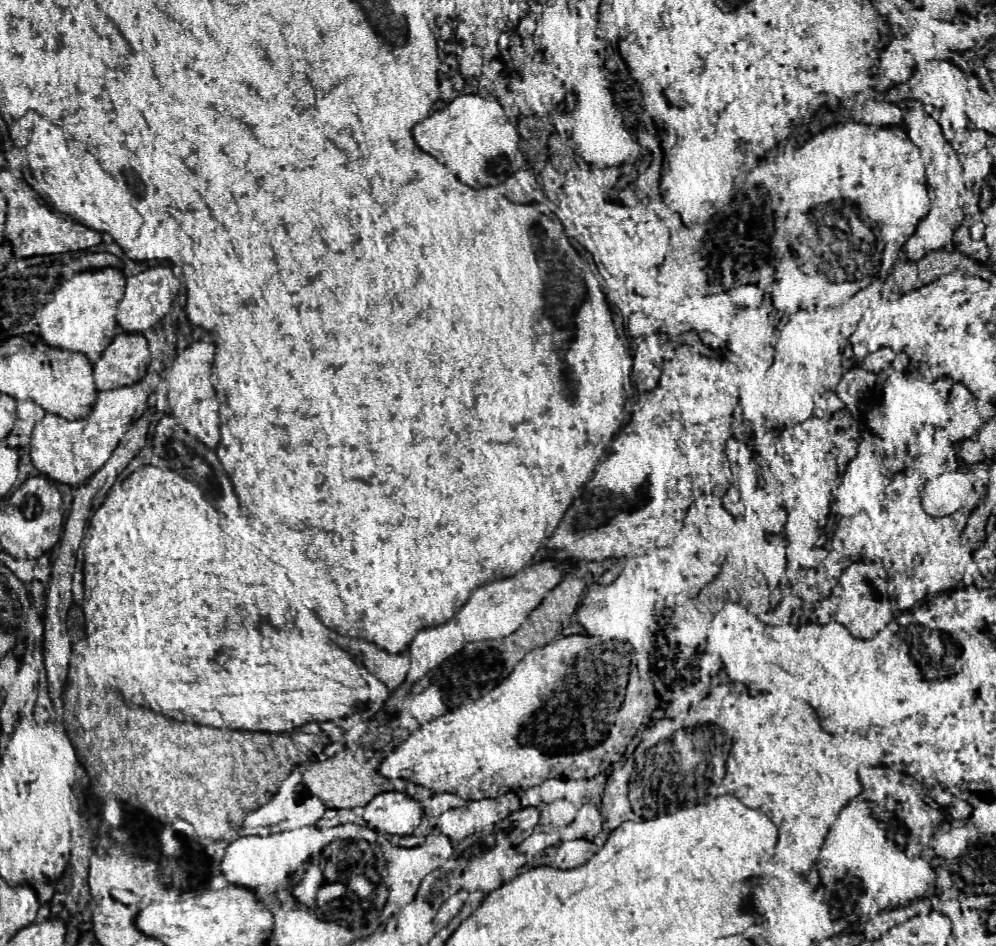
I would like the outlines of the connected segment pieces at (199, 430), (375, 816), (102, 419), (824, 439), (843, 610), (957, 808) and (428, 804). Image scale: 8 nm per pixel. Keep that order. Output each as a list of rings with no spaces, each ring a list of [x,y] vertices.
[[[198,340],[182,350],[166,368],[164,384],[166,384],[166,400],[172,410],[172,416],[188,434],[196,436],[208,448],[216,448],[220,430],[218,430],[218,402],[214,400],[214,390],[208,380],[210,364],[214,358],[214,346],[208,340]]]
[[[380,792],[362,808],[362,818],[372,830],[394,836],[412,834],[420,822],[416,804],[402,792]]]
[[[114,388],[108,392],[98,392],[90,414],[82,420],[62,420],[58,416],[46,414],[30,430],[30,460],[34,468],[54,482],[62,484],[82,484],[88,480],[112,454],[116,444],[128,432],[136,410],[136,398],[130,388]]]
[[[810,416],[808,420],[784,428],[778,434],[778,444],[762,446],[762,458],[776,470],[776,482],[760,482],[766,492],[776,492],[782,498],[782,508],[788,512],[784,524],[786,540],[798,540],[812,546],[818,538],[818,524],[826,524],[830,514],[830,484],[836,476],[836,425],[833,420]]]
[[[858,560],[858,562],[852,562],[842,572],[838,584],[832,588],[828,604],[830,604],[832,612],[834,612],[834,620],[844,624],[854,636],[858,636],[858,638],[872,638],[874,634],[878,634],[882,628],[886,628],[894,620],[888,600],[876,598],[876,596],[880,596],[876,566],[872,562]]]
[[[956,800],[956,802],[954,802],[954,806],[946,810],[946,814],[948,814],[950,818],[960,820],[960,818],[968,818],[968,816],[972,814],[972,811],[973,808],[968,804],[968,802],[964,802],[964,800]]]
[[[436,794],[420,804],[422,814],[426,814],[430,818],[438,818],[442,812],[446,812],[454,806],[456,806],[456,796],[452,796],[452,794]]]

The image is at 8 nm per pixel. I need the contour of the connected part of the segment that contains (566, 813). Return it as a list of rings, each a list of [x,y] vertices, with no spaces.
[[[554,800],[544,806],[540,820],[542,824],[550,824],[550,832],[558,832],[560,828],[564,828],[574,820],[574,814],[576,808],[568,800]]]

